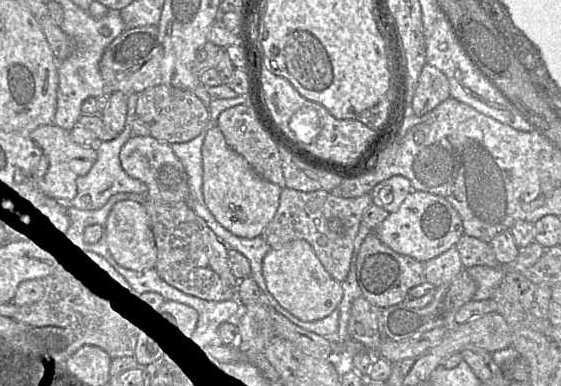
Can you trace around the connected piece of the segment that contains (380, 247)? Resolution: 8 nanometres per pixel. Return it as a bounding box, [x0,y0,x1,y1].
[356,232,426,309]

